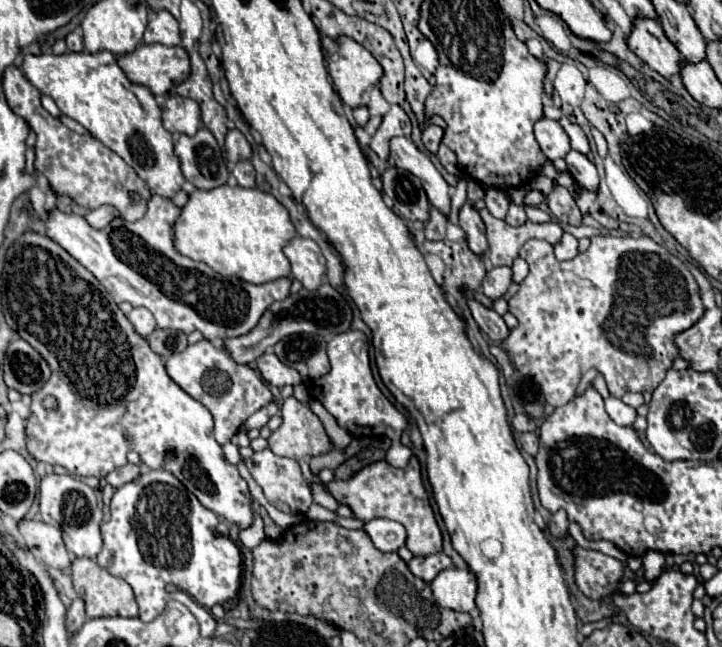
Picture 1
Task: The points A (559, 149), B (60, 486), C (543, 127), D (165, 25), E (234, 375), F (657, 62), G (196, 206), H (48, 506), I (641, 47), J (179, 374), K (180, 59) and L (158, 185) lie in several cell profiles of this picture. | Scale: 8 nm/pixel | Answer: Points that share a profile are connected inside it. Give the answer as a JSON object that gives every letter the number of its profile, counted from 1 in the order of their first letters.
{"A":1,"B":2,"C":1,"D":3,"E":4,"F":5,"G":6,"H":2,"I":5,"J":4,"K":7,"L":8}

